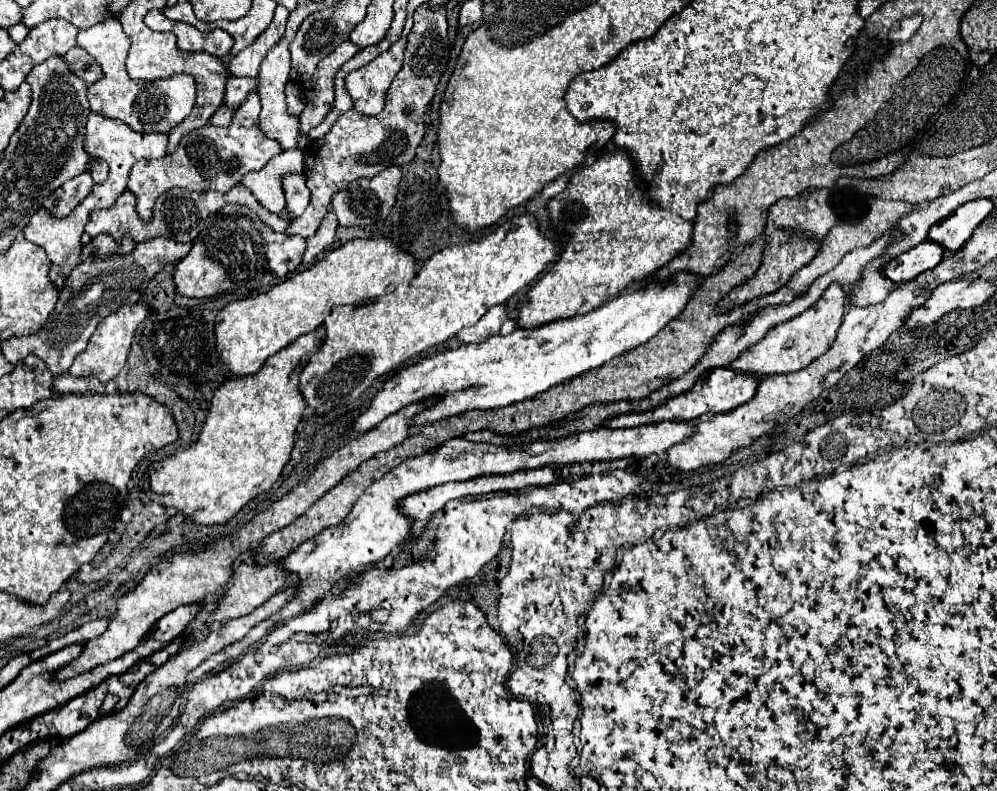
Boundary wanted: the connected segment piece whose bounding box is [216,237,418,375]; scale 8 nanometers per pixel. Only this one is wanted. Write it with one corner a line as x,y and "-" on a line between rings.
388,237
348,241
308,269
284,279
268,293
228,303
216,317
220,363
234,375
252,375
270,355
320,327
332,307
362,305
374,297
392,293
398,285
406,287
416,273
418,259
398,249

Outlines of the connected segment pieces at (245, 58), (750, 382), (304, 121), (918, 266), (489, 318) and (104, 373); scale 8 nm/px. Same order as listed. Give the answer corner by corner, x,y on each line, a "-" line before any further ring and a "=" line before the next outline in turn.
284,5
276,7
274,19
268,25
268,29
264,33
260,33
260,37
246,49
242,49
240,53
236,53
230,61
230,73
236,77
256,77
260,71
260,63
266,57
268,49
272,45
276,45
276,41
280,41
280,37
284,35
284,27
286,27
286,19
288,19
288,9
=
712,369
706,371
690,391
670,397
668,401
664,401
662,405
658,405
656,409
650,409
648,413
628,413
628,415
616,415
608,421
604,421
602,427
608,429
622,429
622,427
638,427
638,425
648,425
648,423
662,423
662,421
694,421
700,415
706,413
728,413
736,407
740,407
742,403
750,401
752,395
756,393
758,387
758,379
756,377
748,377
744,373
732,373
730,369
=
344,41
336,51
332,51
328,57
320,61
320,65
316,67
316,73
312,75
312,81
304,85
302,93
304,93
306,107
300,115
300,125
302,125
300,129
304,135
308,135
308,131
316,127
332,109
336,71
356,53
358,53
358,47
352,41
=
924,241
916,247
912,247
910,251
894,257
888,265
884,265
882,273
886,279
890,279
898,285
912,281
922,271
934,269
940,263
942,253
944,253
944,249
932,245
932,241
=
506,303
495,305
475,325
461,329
457,337
462,344
485,341
492,335
499,334
508,314
=
140,301
134,303
130,307
122,307
120,311
108,315
102,323
100,329
96,329
96,333
90,337
86,351
80,353
80,357
76,357
76,361
70,367
70,375
82,377
82,375
94,375
100,381
110,381
114,379
126,365
128,353
130,353
130,345
134,339
134,333
138,329
138,325
148,317
148,303

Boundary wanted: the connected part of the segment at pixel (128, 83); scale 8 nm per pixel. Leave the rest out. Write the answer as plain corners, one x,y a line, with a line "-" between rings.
116,17
78,31
78,45
86,49
102,65
102,71
106,75
102,81
90,85
88,89
88,101
94,113
120,119
128,123
132,129
144,133
148,131
168,133
172,127
176,127
180,121
184,121
190,115
196,103
196,81
192,75
176,73
158,81
134,81
128,77
126,55
132,41
122,31
122,25

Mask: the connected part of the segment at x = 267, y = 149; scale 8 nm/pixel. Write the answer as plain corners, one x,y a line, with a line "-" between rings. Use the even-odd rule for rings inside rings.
252,93
238,107
228,127
204,125
200,129
194,129
180,139
180,145
174,153
168,153
160,161
140,161
140,165
134,165
128,189
136,193
136,209
140,217
148,221
148,217
152,215
152,205
162,191
172,187
188,187
194,191
226,193
236,183
240,183
246,173
260,171
268,163
268,159
278,153
282,153
280,143
268,139
258,127
258,95

